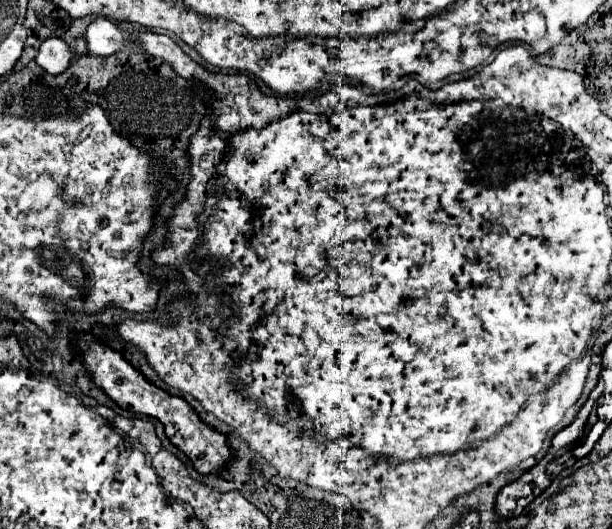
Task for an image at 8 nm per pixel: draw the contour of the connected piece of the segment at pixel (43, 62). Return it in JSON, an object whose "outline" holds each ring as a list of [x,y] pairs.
{"outline":[[[50,37],[46,39],[36,55],[36,65],[42,67],[44,71],[48,71],[50,75],[60,75],[66,71],[66,67],[70,65],[74,55],[86,55],[86,43],[84,37],[78,37],[78,43],[74,47],[68,47],[62,39],[58,37]]]}

